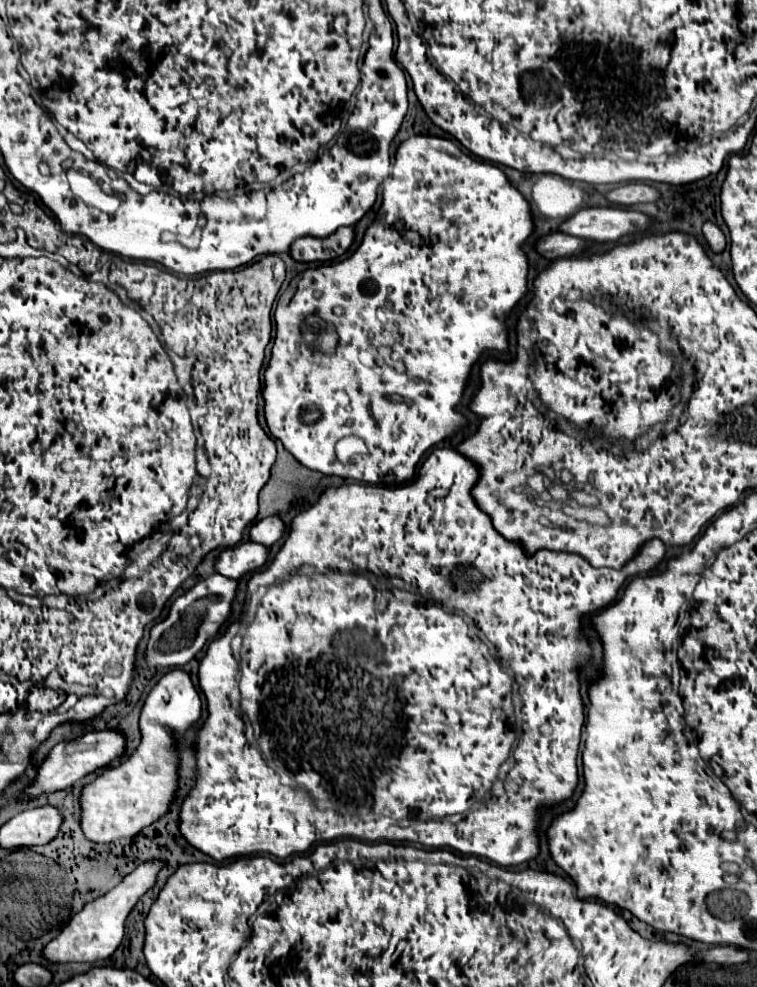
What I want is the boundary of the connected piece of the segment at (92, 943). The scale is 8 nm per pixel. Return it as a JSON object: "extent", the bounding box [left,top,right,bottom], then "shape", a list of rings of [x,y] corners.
{"extent":[43,862,157,964],"shape":[[[145,862],[137,866],[129,876],[123,878],[119,886],[109,890],[105,896],[85,904],[85,908],[71,916],[71,920],[61,928],[61,932],[43,948],[43,958],[51,964],[67,964],[67,962],[97,962],[107,960],[121,944],[123,930],[125,930],[125,918],[135,908],[137,900],[153,886],[157,880],[157,862]]]}

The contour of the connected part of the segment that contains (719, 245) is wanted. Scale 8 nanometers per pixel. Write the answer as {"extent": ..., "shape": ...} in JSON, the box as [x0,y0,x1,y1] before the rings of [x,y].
{"extent":[703,222,725,252],"shape":[[[705,222],[703,224],[703,234],[705,234],[705,240],[707,240],[707,244],[709,244],[709,248],[713,252],[723,252],[725,236],[723,236],[723,232],[713,222]]]}

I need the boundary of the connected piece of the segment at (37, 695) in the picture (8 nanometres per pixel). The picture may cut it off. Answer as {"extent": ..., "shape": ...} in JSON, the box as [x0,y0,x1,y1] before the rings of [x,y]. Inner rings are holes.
{"extent":[25,686,66,713],"shape":[[[33,686],[31,687],[31,691],[28,691],[26,694],[27,704],[25,708],[28,712],[39,711],[47,713],[59,707],[65,699],[66,695],[61,690]]]}

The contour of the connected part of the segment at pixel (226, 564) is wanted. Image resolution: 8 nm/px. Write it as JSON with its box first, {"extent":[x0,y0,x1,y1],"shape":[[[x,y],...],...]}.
{"extent":[215,542,267,578],"shape":[[[243,542],[223,550],[215,560],[215,572],[225,578],[241,578],[243,574],[261,568],[267,560],[267,548],[253,542]]]}

